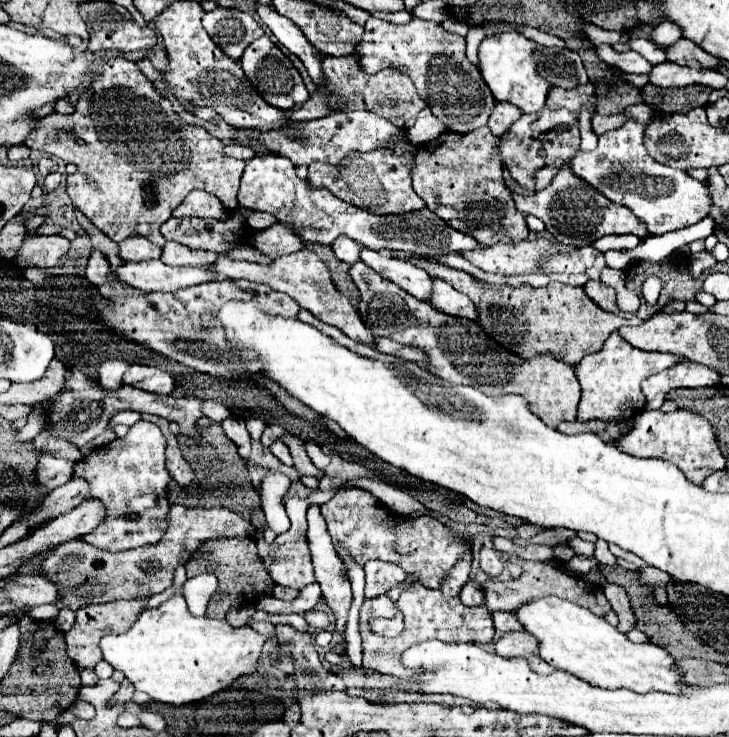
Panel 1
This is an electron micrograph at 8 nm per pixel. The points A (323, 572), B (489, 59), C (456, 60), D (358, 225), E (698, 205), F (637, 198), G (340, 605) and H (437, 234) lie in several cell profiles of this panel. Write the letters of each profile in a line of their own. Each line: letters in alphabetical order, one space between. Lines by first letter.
A G
B
C
D H
E F

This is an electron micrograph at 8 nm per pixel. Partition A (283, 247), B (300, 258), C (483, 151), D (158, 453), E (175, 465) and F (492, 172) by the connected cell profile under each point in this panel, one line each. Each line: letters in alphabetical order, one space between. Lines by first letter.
A
B
C F
D
E

